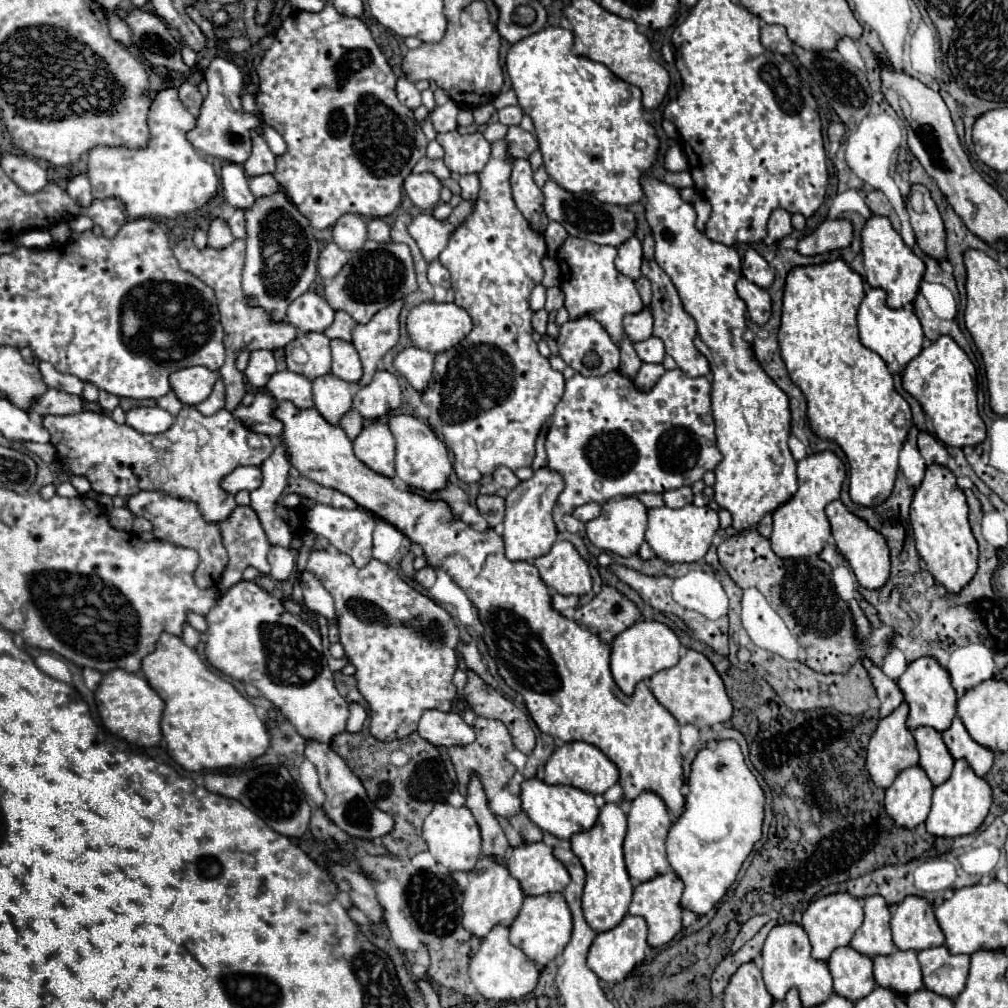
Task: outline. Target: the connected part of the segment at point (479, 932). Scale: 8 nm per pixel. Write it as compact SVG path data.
M480 856L474 870L468 872L468 888L464 890L462 902L462 926L474 936L482 938L496 924L510 926L518 916L524 900L524 890L520 882L506 870L506 864L496 862L494 856Z

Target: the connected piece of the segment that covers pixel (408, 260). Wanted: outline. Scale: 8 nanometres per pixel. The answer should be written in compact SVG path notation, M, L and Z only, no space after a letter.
M366 240L364 246L348 254L346 266L338 276L324 282L324 298L334 310L348 312L356 322L366 324L378 310L406 298L418 290L412 254L406 244Z

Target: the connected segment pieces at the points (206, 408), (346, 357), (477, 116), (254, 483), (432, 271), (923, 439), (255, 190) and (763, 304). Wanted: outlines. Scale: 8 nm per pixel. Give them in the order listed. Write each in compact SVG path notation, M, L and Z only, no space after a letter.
M218 380L214 390L212 390L212 394L204 402L196 404L196 410L206 414L206 416L212 416L212 414L216 414L218 410L224 408L224 398L226 398L224 396L224 384L222 384L222 380Z
M334 338L330 342L330 348L332 348L332 374L346 382L358 382L362 376L362 364L352 342L338 342L338 338Z
M482 105L478 108L473 109L474 122L472 125L466 128L458 127L457 130L461 134L472 133L478 130L478 128L486 124L488 120L491 118L492 114L495 112L495 108L493 105Z
M242 466L242 468L232 470L226 478L222 478L220 486L228 494L236 494L240 490L252 492L260 486L260 482L262 482L262 474L260 474L258 466Z
M438 260L428 262L428 280L432 284L440 284L444 288L450 288L450 272Z
M922 430L918 434L918 448L920 448L920 454L926 460L926 464L932 464L932 462L938 462L944 466L948 464L948 452L946 452L944 444L930 432Z
M260 174L258 178L250 178L250 190L256 198L260 198L260 196L268 196L268 194L278 192L280 186L272 174Z
M740 278L736 282L736 290L738 290L738 296L746 302L750 320L756 324L766 324L770 318L770 312L772 312L770 294L764 288L760 288L758 284L748 282L746 278Z

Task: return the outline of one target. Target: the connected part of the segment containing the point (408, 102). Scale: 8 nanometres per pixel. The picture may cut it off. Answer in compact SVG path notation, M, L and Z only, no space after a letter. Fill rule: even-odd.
M398 78L398 82L396 82L396 92L398 92L398 100L404 104L404 106L408 106L410 110L414 110L414 108L418 108L420 106L420 92L416 90L416 86L408 80L408 78Z

